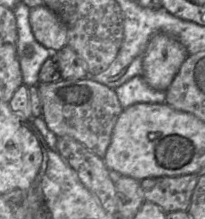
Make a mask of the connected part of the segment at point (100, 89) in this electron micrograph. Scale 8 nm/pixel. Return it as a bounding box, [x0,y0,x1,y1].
[38,78,123,159]

